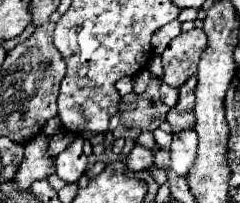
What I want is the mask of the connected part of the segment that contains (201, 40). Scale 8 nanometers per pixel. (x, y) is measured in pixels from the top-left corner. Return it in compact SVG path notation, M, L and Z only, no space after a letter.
M192 29L178 35L168 49L162 53L164 77L162 81L170 87L184 85L198 71L198 61L206 49L206 33L202 29Z

